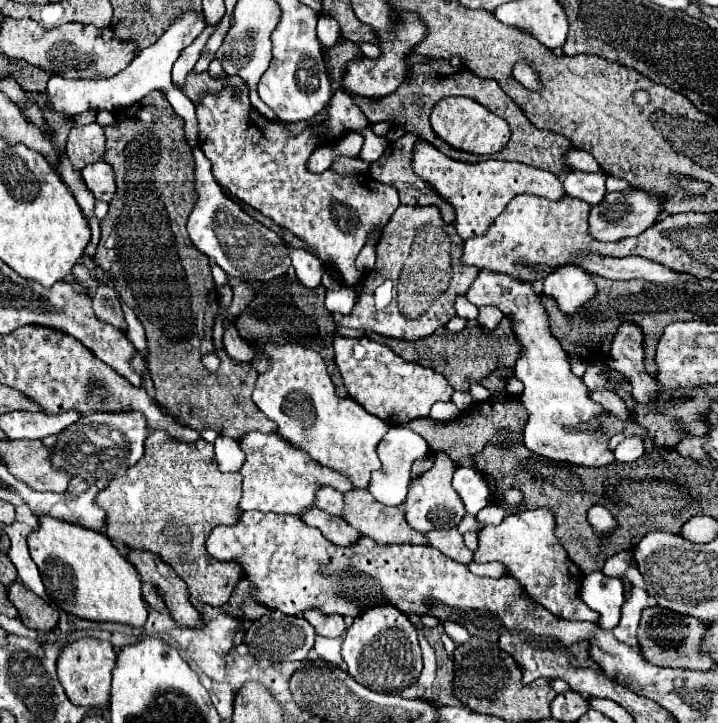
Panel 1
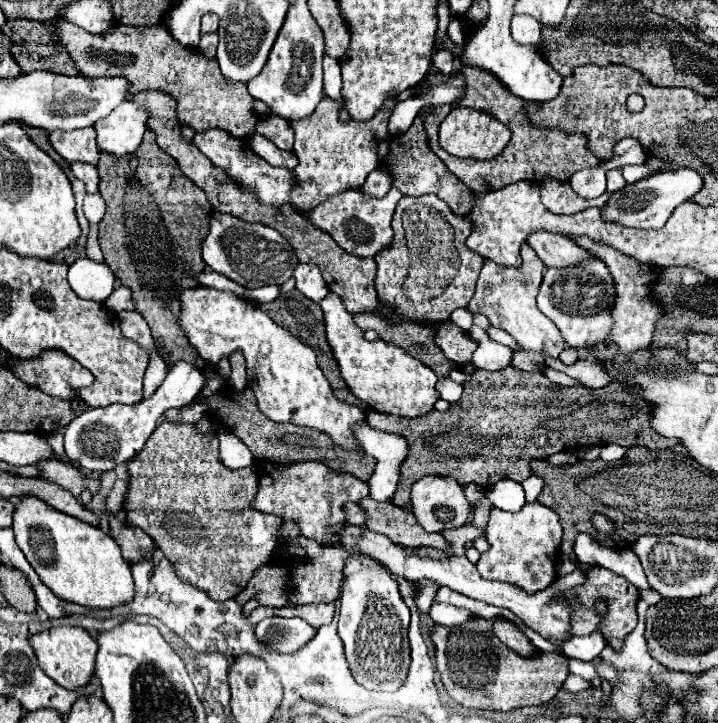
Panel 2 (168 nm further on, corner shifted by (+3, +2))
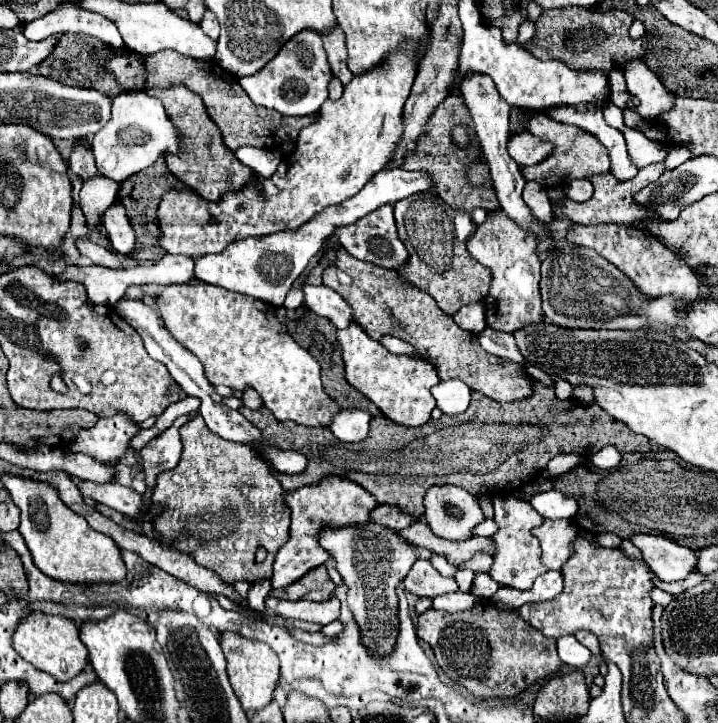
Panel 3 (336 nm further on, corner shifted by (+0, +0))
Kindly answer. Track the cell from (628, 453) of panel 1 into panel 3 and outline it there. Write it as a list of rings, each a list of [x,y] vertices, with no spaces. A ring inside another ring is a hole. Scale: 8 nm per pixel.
[[[605,446],[605,448],[601,448],[597,454],[593,454],[591,460],[593,460],[593,464],[599,466],[599,468],[613,468],[613,466],[619,464],[621,454],[619,454],[613,446]]]

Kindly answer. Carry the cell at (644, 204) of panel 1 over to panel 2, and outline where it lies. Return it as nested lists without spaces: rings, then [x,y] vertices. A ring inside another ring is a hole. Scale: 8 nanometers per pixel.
[[[680,168],[676,172],[658,172],[654,176],[642,178],[634,184],[628,184],[626,188],[612,192],[610,200],[602,208],[602,218],[614,224],[630,226],[630,228],[640,228],[640,230],[650,230],[650,228],[662,228],[662,224],[670,218],[672,210],[690,200],[702,186],[702,180],[696,170],[692,168]]]

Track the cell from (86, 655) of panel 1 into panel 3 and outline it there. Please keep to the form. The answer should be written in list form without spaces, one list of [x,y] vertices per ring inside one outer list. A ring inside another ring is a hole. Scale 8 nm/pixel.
[[[35,610],[27,612],[27,616],[23,616],[17,624],[11,636],[11,644],[23,660],[31,662],[35,668],[55,676],[61,682],[75,678],[87,664],[87,648],[83,642],[79,642],[79,630],[75,622],[65,616],[51,616]]]

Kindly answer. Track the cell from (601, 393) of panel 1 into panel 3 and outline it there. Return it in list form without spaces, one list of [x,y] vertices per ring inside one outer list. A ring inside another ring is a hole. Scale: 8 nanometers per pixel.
[[[485,328],[479,334],[479,342],[489,354],[495,354],[495,356],[501,356],[501,358],[507,358],[513,362],[523,362],[523,356],[519,354],[515,340],[507,332],[501,332],[495,328]]]

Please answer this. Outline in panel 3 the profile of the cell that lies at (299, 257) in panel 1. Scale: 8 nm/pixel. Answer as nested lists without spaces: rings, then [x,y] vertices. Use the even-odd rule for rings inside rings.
[[[303,284],[305,292],[305,306],[313,310],[317,316],[323,316],[335,324],[335,328],[349,328],[353,324],[353,310],[351,306],[327,286],[309,286]]]

